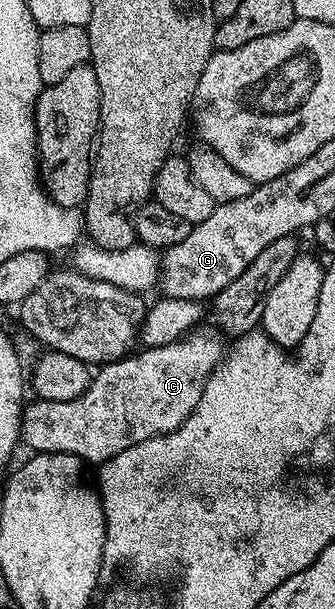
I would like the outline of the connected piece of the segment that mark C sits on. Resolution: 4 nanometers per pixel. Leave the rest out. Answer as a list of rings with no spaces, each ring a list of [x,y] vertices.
[[[193,331],[172,344],[145,347],[140,353],[132,352],[124,358],[101,365],[93,373],[89,388],[75,400],[34,400],[31,406],[29,403],[22,415],[21,441],[27,442],[31,451],[39,454],[76,455],[85,463],[101,464],[133,444],[170,434],[195,410],[207,380],[221,365],[226,352],[219,333],[200,331]]]

